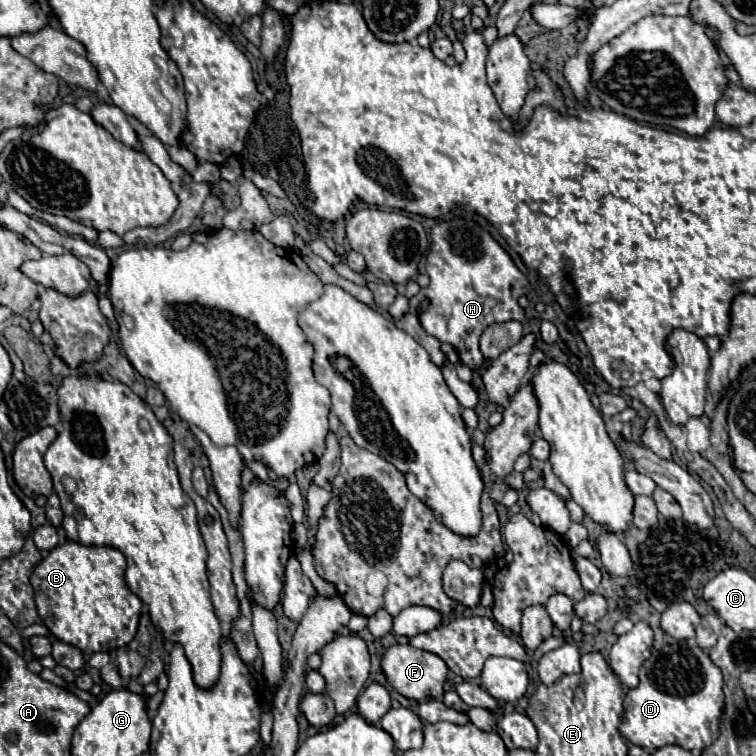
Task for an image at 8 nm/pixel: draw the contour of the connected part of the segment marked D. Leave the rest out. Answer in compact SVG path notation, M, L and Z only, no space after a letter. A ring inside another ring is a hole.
M676 642L670 648L654 650L652 656L640 668L640 684L630 688L624 698L624 718L620 722L620 734L630 740L632 744L654 752L666 744L682 746L684 750L702 750L710 746L720 730L720 714L724 708L724 694L722 694L722 672L720 668L708 658L708 654L698 648L694 642Z

